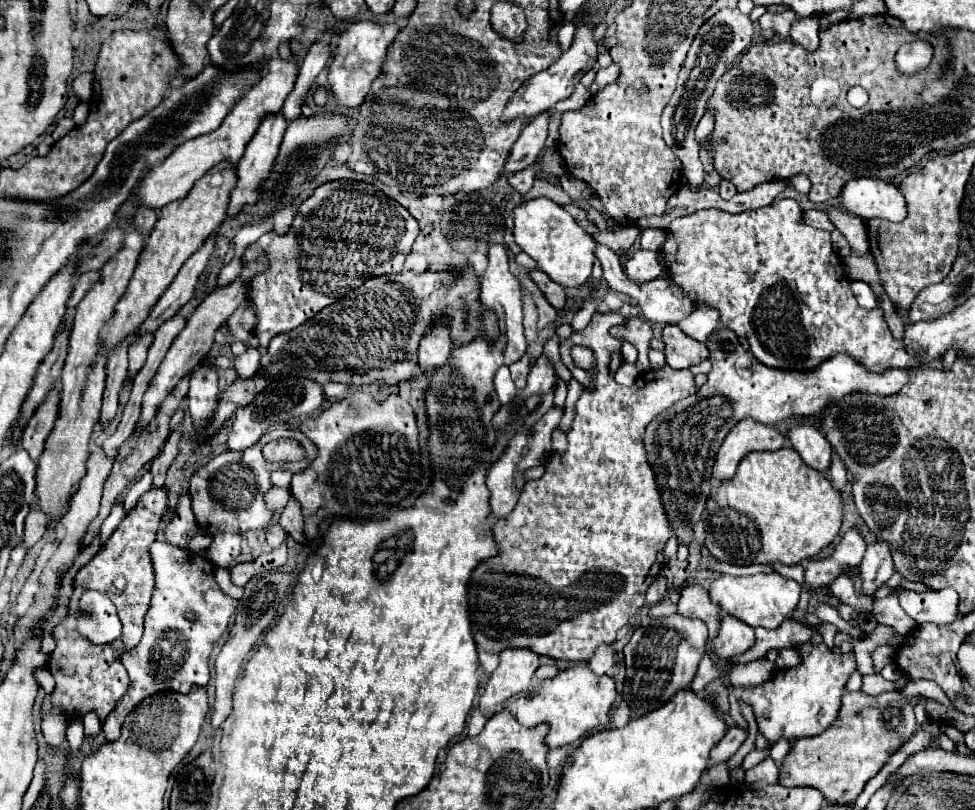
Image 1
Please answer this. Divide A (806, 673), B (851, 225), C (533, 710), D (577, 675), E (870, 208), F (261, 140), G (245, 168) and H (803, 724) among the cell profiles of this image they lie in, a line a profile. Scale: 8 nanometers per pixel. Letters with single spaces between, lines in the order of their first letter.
A H
B
C D
E
F G

